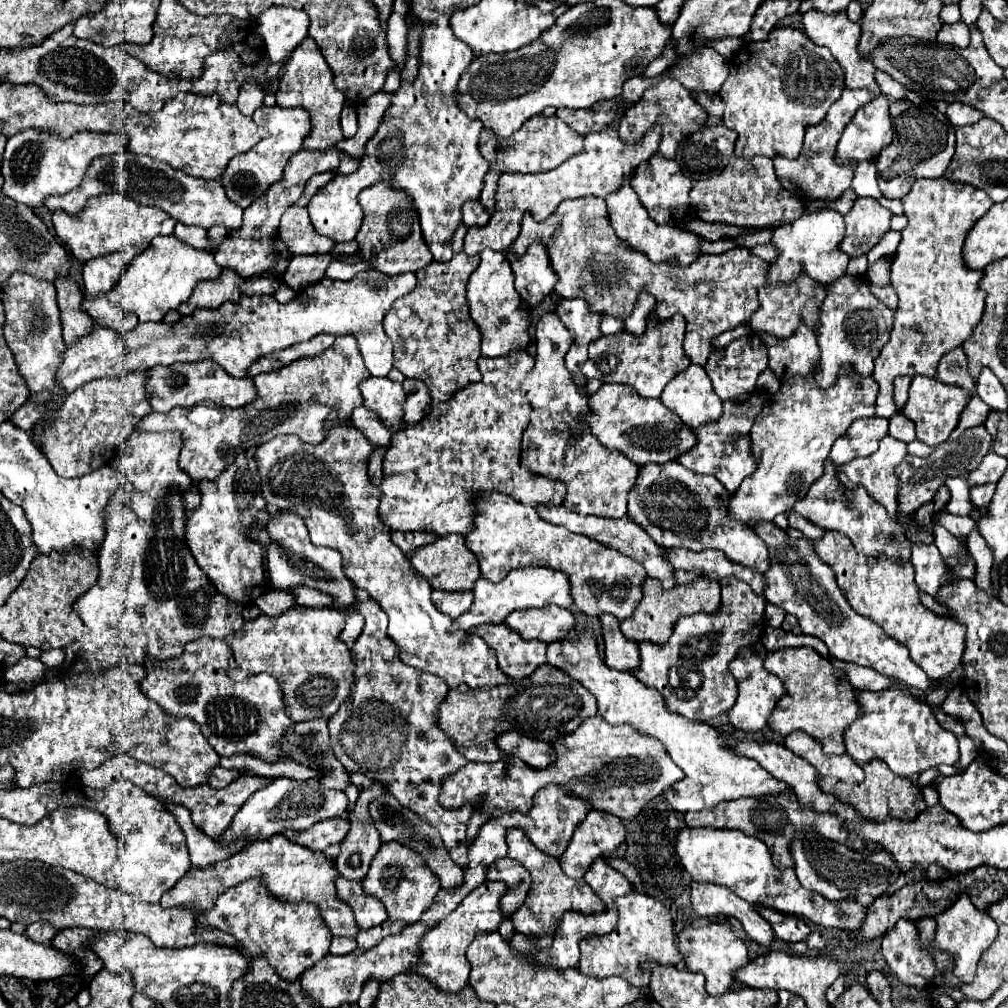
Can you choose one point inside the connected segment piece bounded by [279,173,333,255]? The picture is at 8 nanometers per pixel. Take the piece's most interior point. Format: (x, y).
(296, 229)

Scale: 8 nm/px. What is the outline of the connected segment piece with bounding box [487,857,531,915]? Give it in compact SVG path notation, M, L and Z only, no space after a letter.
M509 857L495 861L487 869L487 879L489 881L503 881L507 885L507 893L501 899L501 909L505 915L511 915L525 899L529 887L531 887L531 877L519 861L513 861Z

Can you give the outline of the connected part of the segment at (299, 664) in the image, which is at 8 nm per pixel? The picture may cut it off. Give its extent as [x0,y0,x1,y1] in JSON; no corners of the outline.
[225,607,353,721]

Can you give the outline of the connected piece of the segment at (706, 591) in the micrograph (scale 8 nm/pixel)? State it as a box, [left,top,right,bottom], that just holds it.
[621,579,721,643]

